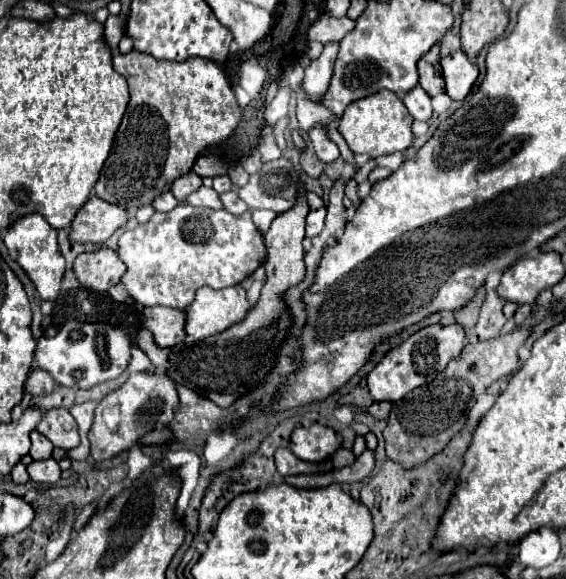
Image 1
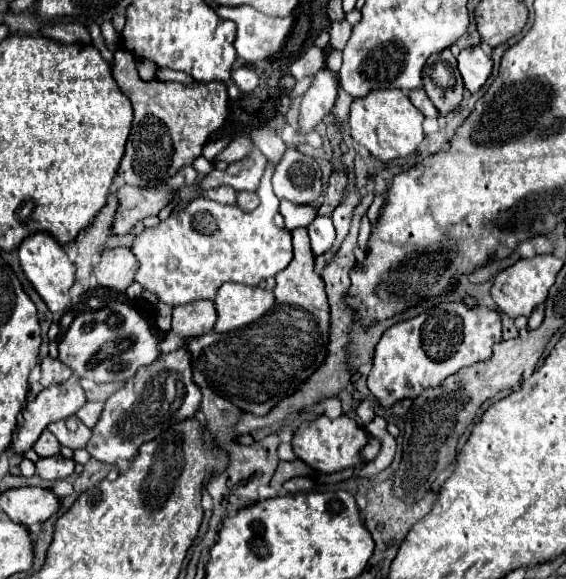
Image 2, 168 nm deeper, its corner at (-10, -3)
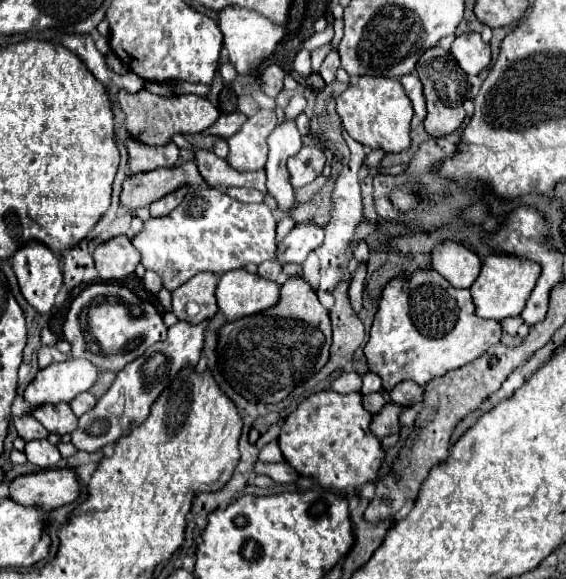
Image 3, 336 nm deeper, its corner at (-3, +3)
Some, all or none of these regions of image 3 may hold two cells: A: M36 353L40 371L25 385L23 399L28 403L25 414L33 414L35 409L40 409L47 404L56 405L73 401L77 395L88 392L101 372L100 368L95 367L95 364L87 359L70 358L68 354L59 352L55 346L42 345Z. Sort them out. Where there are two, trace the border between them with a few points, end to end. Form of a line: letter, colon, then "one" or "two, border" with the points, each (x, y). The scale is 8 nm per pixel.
A: two, border (69, 357), (60, 362), (52, 362), (40, 369)

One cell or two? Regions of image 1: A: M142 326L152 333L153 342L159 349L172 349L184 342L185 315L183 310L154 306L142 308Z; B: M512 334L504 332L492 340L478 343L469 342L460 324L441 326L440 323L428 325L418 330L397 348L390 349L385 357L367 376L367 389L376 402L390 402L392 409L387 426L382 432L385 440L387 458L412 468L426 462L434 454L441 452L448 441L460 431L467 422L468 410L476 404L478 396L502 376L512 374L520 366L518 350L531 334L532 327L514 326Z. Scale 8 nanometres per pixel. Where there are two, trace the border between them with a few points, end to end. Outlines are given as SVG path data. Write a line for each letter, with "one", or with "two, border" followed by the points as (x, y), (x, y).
A: one
B: two, border (468, 341), (464, 344), (461, 352), (429, 382), (411, 389), (403, 397), (392, 403)

